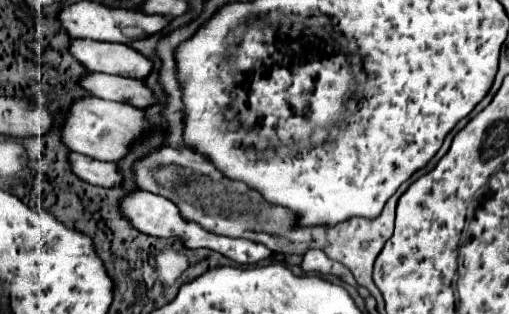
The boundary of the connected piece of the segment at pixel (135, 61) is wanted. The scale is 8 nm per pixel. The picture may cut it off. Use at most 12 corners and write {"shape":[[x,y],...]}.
{"shape":[[70,40],[86,70],[144,78],[152,64],[126,44]]}

